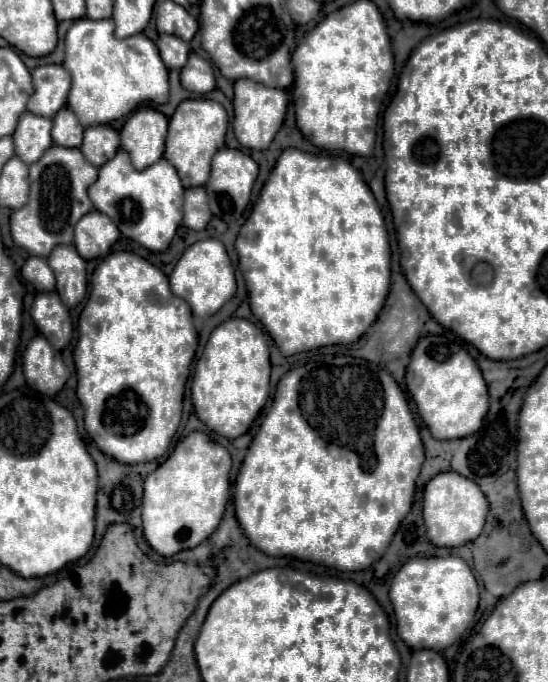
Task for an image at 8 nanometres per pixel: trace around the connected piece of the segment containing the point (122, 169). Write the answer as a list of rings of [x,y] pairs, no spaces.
[[[119,149],[111,161],[99,167],[99,177],[87,191],[93,207],[101,213],[107,213],[123,237],[133,239],[149,251],[165,251],[183,219],[181,207],[185,189],[173,165],[169,165],[165,159],[159,159],[151,167],[137,171],[131,165],[129,153]]]

